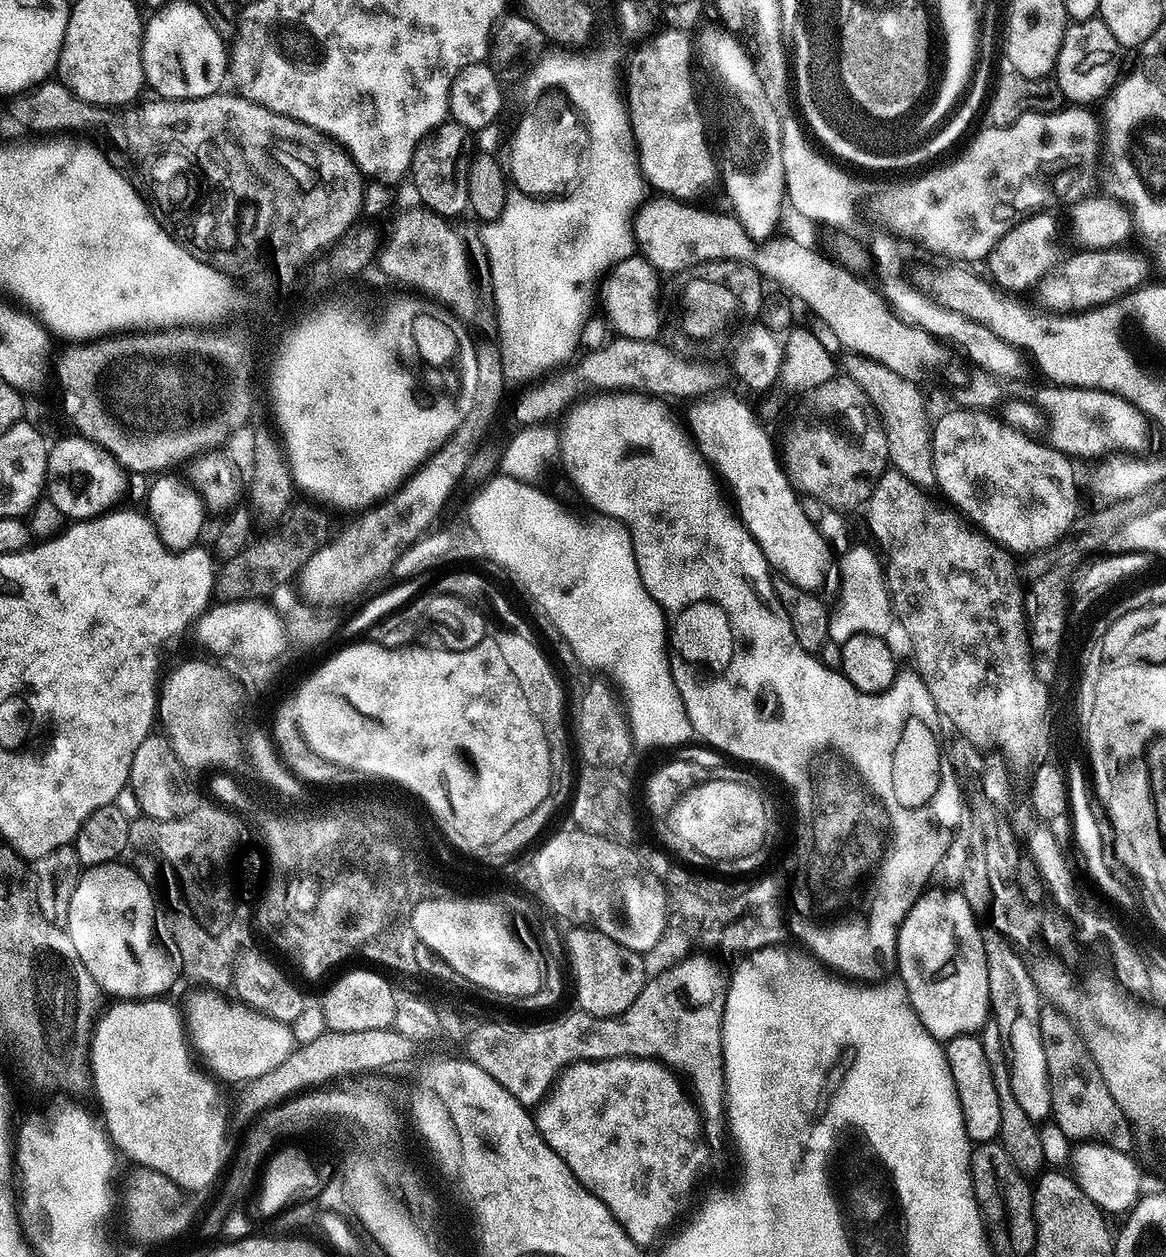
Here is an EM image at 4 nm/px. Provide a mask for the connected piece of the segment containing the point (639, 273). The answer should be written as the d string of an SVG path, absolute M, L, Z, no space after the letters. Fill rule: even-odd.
M639 254L627 256L622 262L618 262L607 269L606 275L599 281L599 284L601 283L600 304L604 307L602 312L610 325L611 331L617 337L626 340L656 340L659 337L660 304L656 301L660 296L659 279L661 280L661 277L652 267L652 263Z

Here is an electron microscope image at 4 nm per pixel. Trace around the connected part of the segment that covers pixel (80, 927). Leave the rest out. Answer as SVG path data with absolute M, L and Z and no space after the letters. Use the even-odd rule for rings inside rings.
M124 862L85 867L76 879L74 894L66 913L67 919L66 930L78 949L78 958L82 958L96 985L107 995L109 992L112 998L160 998L178 977L176 947L166 922L162 918L158 919L158 900L153 885L148 885L134 869L127 868Z

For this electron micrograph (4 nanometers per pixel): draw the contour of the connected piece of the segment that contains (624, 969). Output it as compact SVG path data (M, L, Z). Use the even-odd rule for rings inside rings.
M587 926L569 927L568 937L564 940L564 948L572 959L570 976L576 979L576 1000L579 1011L589 1012L591 1016L617 1016L622 1014L638 998L644 989L645 957L639 952L630 950L614 938L602 934L597 928Z

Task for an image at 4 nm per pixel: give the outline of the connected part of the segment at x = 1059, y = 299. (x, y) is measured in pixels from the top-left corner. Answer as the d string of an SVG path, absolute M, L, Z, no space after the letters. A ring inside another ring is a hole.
M1119 246L1104 249L1083 249L1076 256L1067 260L1050 277L1045 279L1041 287L1043 303L1053 311L1083 311L1086 308L1095 308L1098 305L1108 304L1118 297L1143 287L1149 281L1150 260L1140 250L1132 250L1129 246Z

